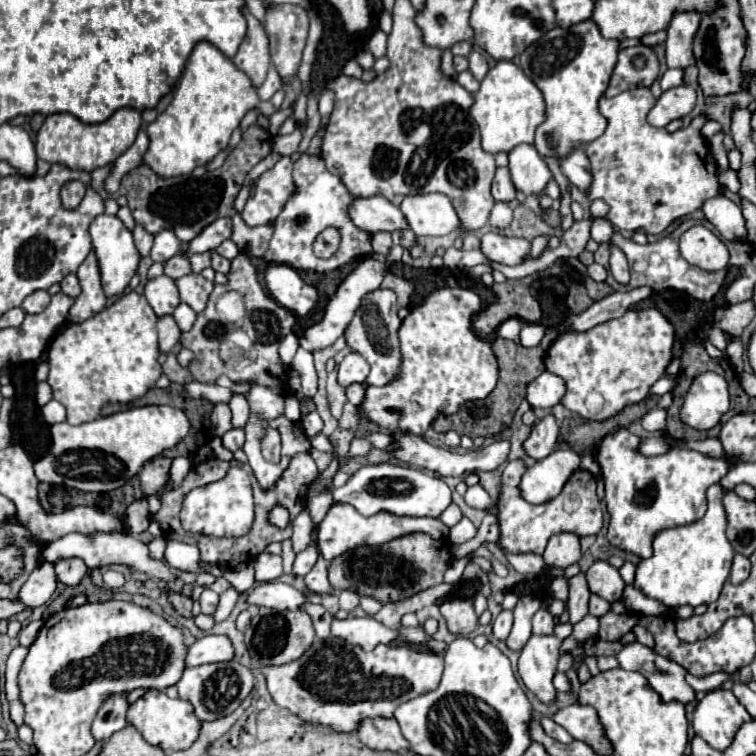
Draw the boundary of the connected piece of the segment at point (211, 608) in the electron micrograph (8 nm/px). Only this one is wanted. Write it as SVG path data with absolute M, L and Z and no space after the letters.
M205 588L201 598L199 598L199 602L201 602L201 612L203 614L215 614L215 608L217 608L217 602L219 602L219 594L215 594L213 590Z

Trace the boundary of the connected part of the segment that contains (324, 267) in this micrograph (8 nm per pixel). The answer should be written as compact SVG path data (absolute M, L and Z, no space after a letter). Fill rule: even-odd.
M303 154L293 166L295 166L293 168L295 192L287 200L283 212L275 220L275 232L273 232L269 250L265 252L263 260L267 264L287 264L287 266L291 266L295 270L303 270L303 272L329 272L329 270L335 270L335 268L347 264L349 260L353 260L357 256L369 256L373 252L369 234L355 228L347 216L347 206L351 202L351 194L341 184L341 180L325 168L323 158L319 158L319 156L311 158L311 156ZM311 220L313 220L313 232L323 232L325 224L339 230L341 244L339 244L335 256L331 256L327 260L313 256L313 252L311 252Z

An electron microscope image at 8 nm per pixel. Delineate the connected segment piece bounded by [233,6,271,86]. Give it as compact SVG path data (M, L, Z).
M247 6L241 8L245 20L247 20L247 34L237 50L237 54L233 56L233 62L237 64L239 70L243 70L253 86L261 86L267 70L271 66L271 58L269 58L269 38L267 32L263 28L263 22L259 22Z

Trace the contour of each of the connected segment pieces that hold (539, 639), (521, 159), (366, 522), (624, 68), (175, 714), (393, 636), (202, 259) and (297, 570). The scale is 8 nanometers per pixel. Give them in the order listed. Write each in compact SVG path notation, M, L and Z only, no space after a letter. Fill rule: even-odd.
M533 634L519 656L519 676L525 686L545 704L555 700L553 674L559 660L559 640L555 636Z
M519 144L513 152L509 152L509 172L513 186L527 196L539 194L551 180L545 160L531 144Z
M333 504L329 512L325 514L323 522L319 524L319 548L323 552L323 558L331 562L333 558L341 556L343 552L357 548L357 546L379 546L393 538L411 534L411 532L425 532L433 538L447 538L449 528L435 518L411 518L411 516L393 516L389 512L379 512L375 516L361 516L353 506L349 504Z
M643 44L619 50L619 60L611 74L605 96L617 96L635 86L651 86L659 76L659 62L653 48Z
M147 690L137 702L133 702L127 712L127 722L135 726L149 744L159 746L163 750L187 750L197 740L199 726L201 726L189 702L179 698L173 700L159 690Z
M371 616L333 620L331 634L347 640L349 644L361 646L363 650L373 650L377 644L389 644L397 640L397 632L393 632L391 628L385 628Z
M201 252L201 254L193 254L191 258L191 268L193 268L193 272L195 274L199 274L203 268L207 268L207 266L211 266L209 264L209 260L211 260L211 252Z
M309 546L303 552L299 552L297 558L295 558L295 562L293 562L293 574L295 576L305 576L313 568L315 560L317 560L317 550L313 546Z

